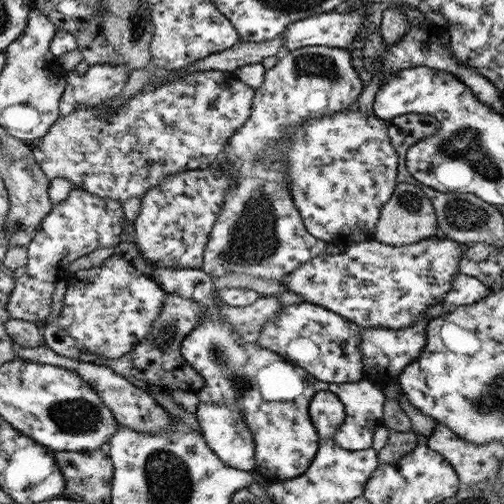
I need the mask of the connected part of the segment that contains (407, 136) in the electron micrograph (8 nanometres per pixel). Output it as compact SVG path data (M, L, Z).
M410 113L392 117L388 120L388 124L392 144L394 144L395 150L400 155L399 184L406 182L416 186L423 186L410 175L408 168L403 165L403 157L407 155L410 147L420 143L423 138L428 138L436 133L441 127L441 122L432 115Z

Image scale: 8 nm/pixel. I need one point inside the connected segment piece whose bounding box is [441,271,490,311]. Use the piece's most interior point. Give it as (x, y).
(466, 289)

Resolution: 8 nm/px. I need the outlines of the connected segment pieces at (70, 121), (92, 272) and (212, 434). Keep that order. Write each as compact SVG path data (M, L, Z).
M209 70L193 72L183 77L168 79L154 87L145 84L134 97L110 110L112 102L100 107L80 105L68 116L60 116L51 126L40 146L31 146L36 163L48 178L64 178L74 183L75 189L87 190L100 198L126 202L142 198L147 192L164 183L168 175L201 172L214 164L225 151L229 138L250 120L255 88L248 86L233 71Z
M111 255L100 266L74 274L55 323L72 335L83 351L117 359L131 353L149 336L162 312L166 291L121 255Z
M204 402L196 409L196 420L202 429L206 443L219 455L226 465L238 470L251 471L255 468L255 441L251 430L244 421L243 411L239 406L226 406L215 402Z

